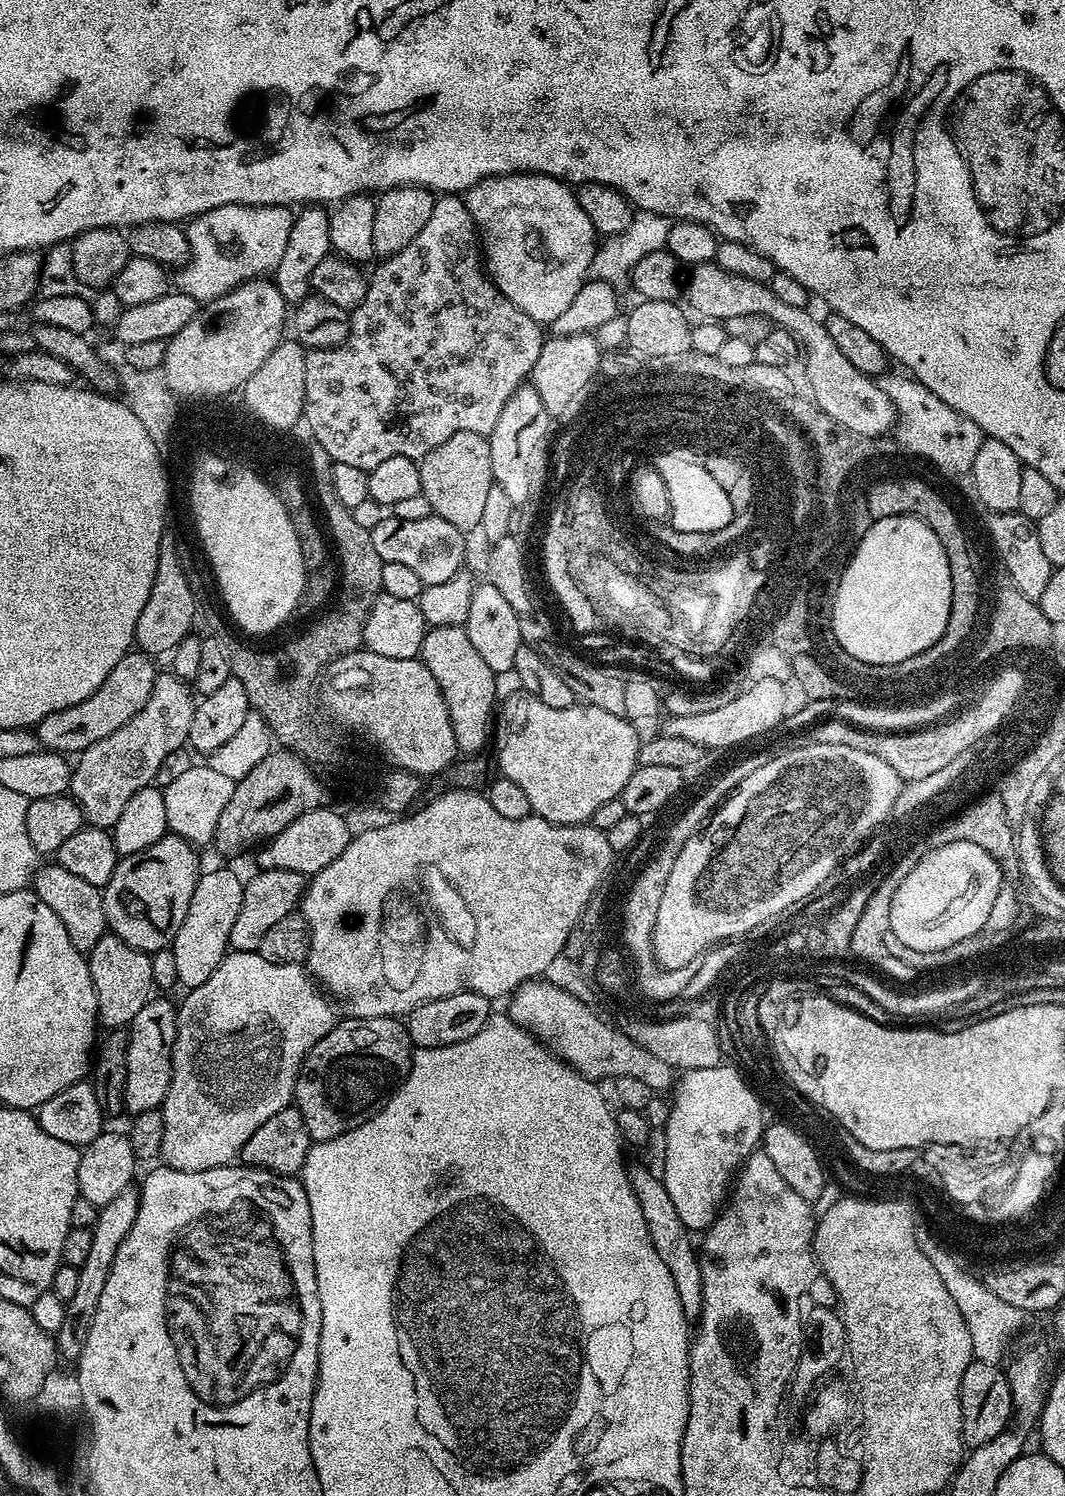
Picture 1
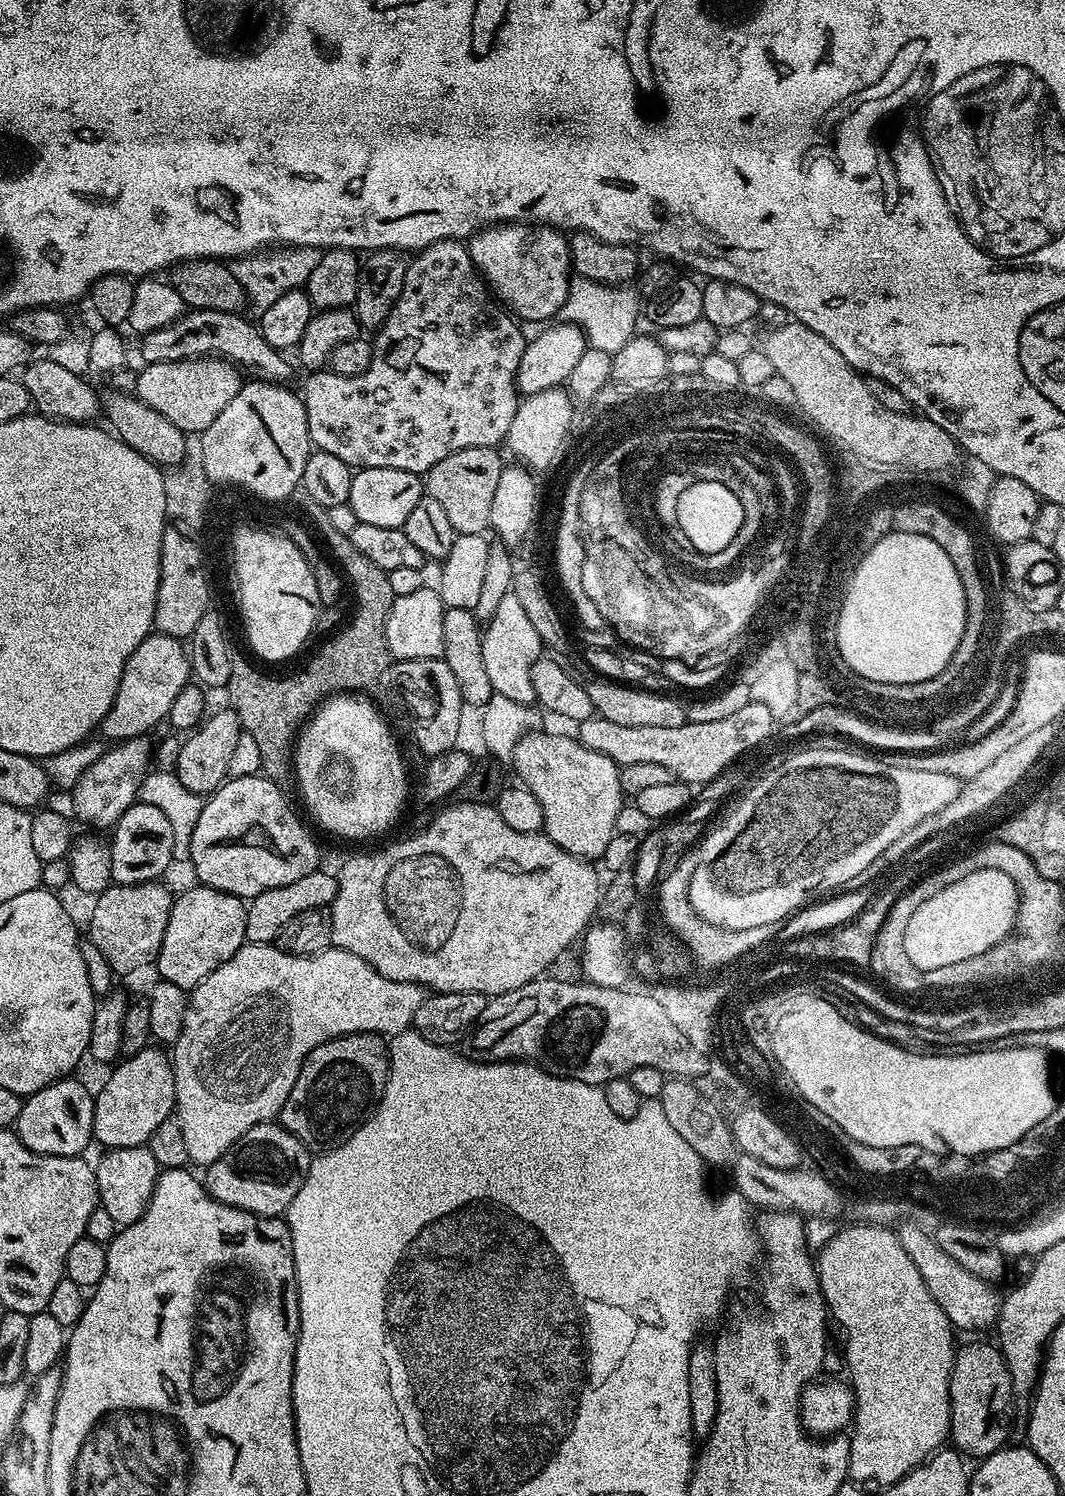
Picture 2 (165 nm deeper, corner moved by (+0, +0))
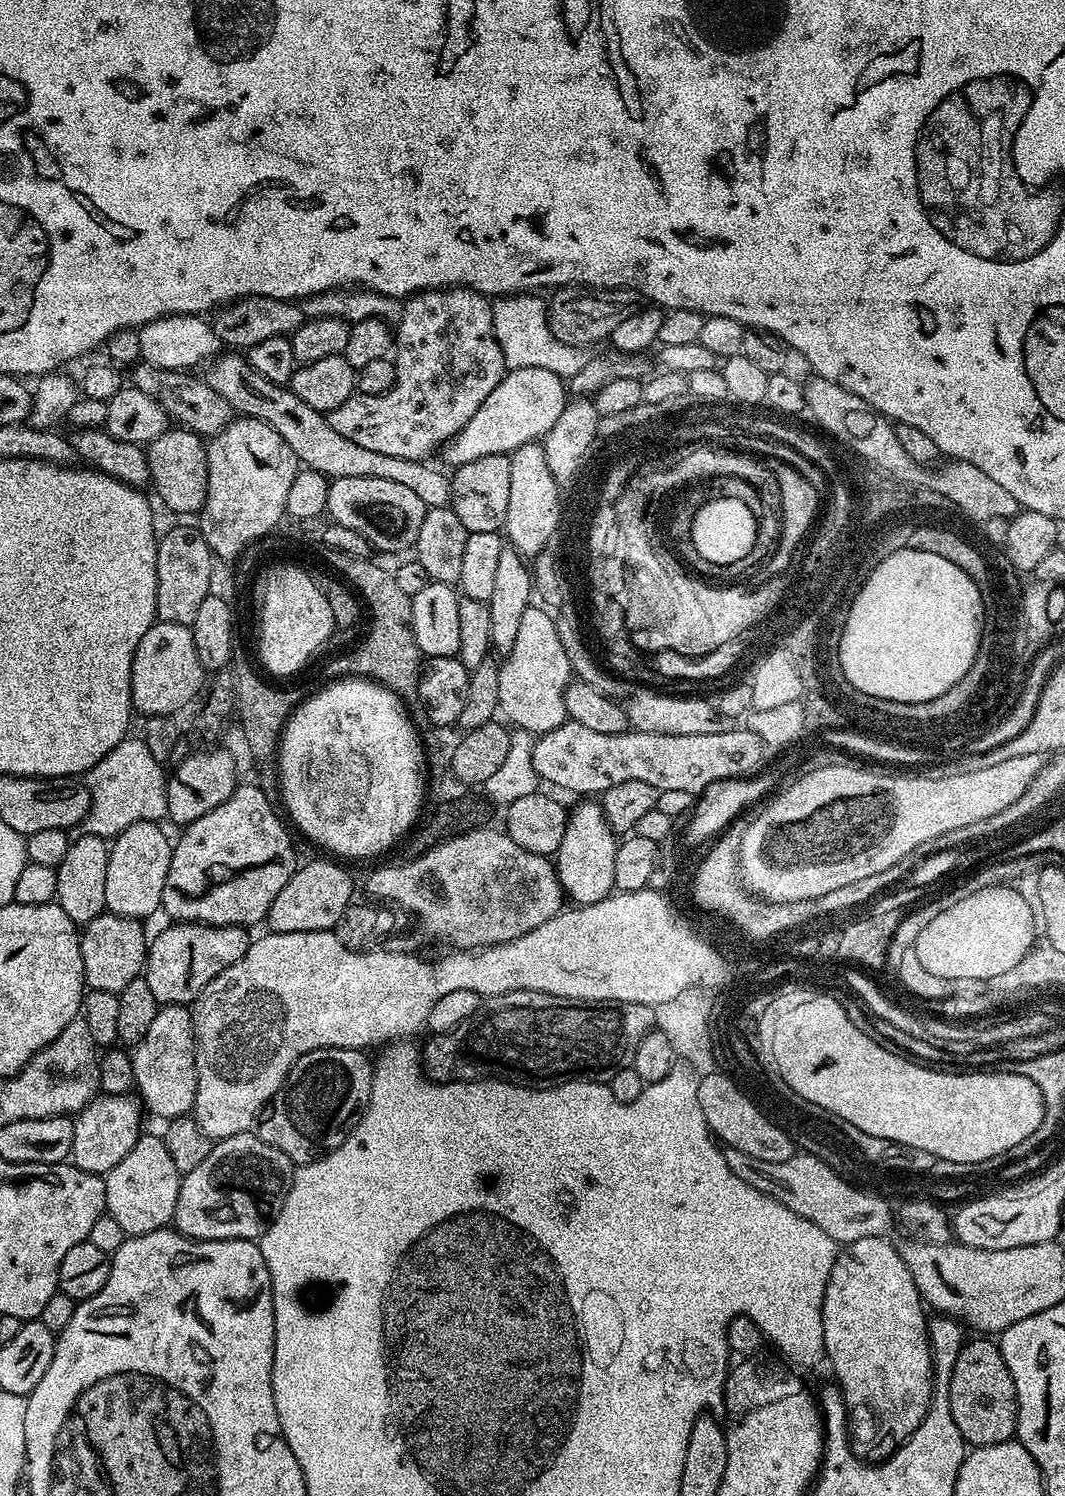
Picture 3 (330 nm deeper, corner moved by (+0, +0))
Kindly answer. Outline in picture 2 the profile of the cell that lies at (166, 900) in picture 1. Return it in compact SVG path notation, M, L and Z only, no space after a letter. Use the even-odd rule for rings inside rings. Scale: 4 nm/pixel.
M160 882L113 883L95 897L87 939L102 952L102 958L110 962L113 973L132 972L147 960L149 963L159 950L174 899L173 893L168 893L162 885Z

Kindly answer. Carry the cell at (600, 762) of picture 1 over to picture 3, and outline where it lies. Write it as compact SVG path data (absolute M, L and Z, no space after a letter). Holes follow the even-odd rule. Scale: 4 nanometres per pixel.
M599 803L580 804L568 814L566 834L562 834L562 846L558 846L554 857L556 877L564 887L564 895L573 905L593 904L602 902L602 898L612 895L616 883L614 882L614 854L618 843L617 833L613 832L610 822L606 822L604 810Z

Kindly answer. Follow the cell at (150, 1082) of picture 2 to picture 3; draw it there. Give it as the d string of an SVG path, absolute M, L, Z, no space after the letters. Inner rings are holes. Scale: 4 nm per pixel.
M97 1095L84 1107L72 1120L74 1126L74 1142L72 1143L71 1163L77 1168L87 1172L106 1174L134 1150L134 1146L140 1141L142 1129L140 1129L140 1112L142 1104L135 1095L105 1096Z

